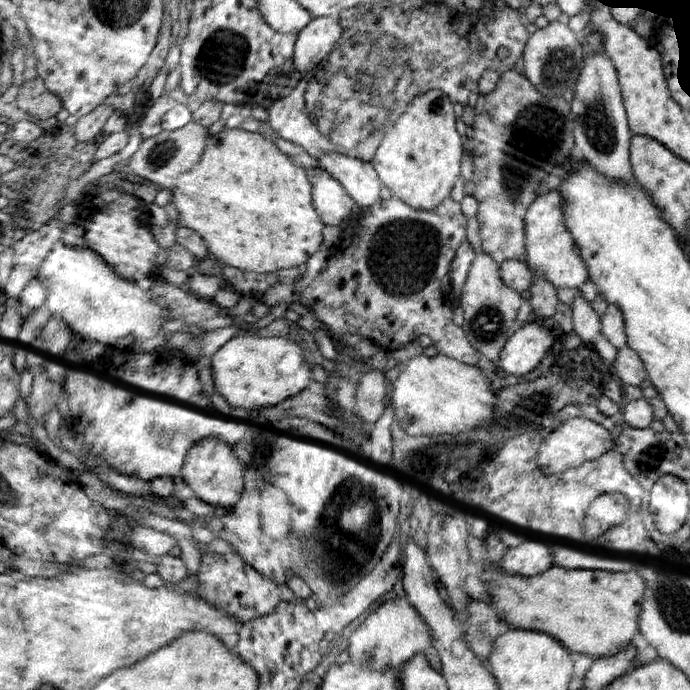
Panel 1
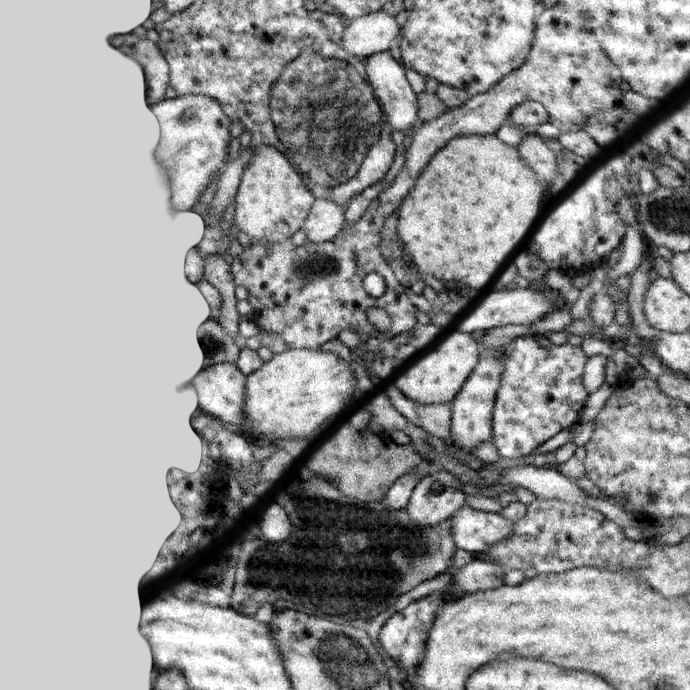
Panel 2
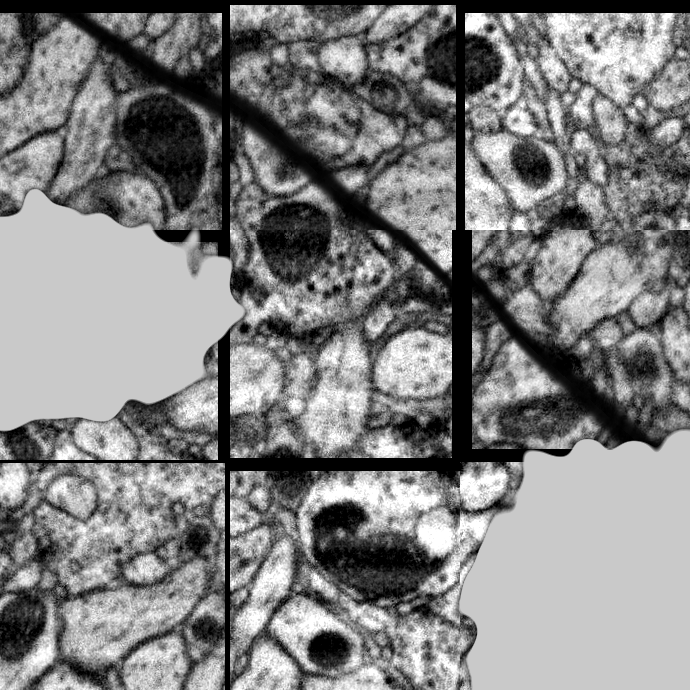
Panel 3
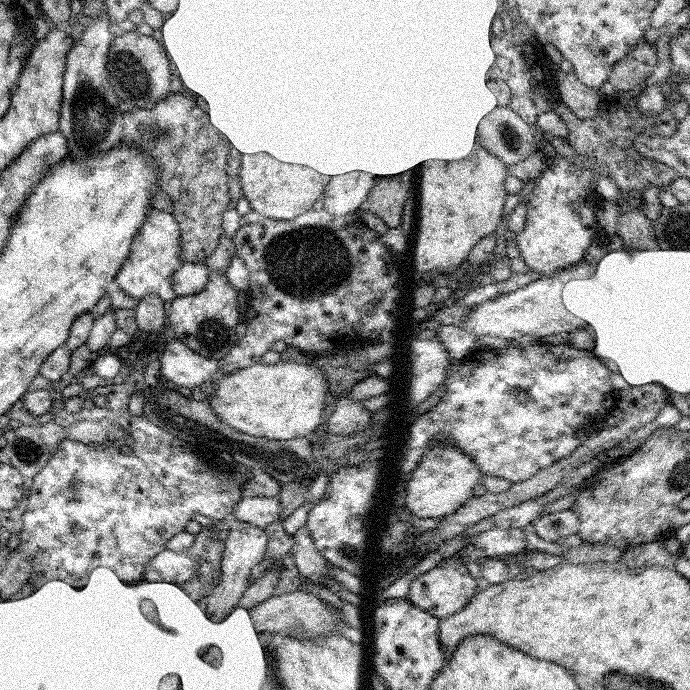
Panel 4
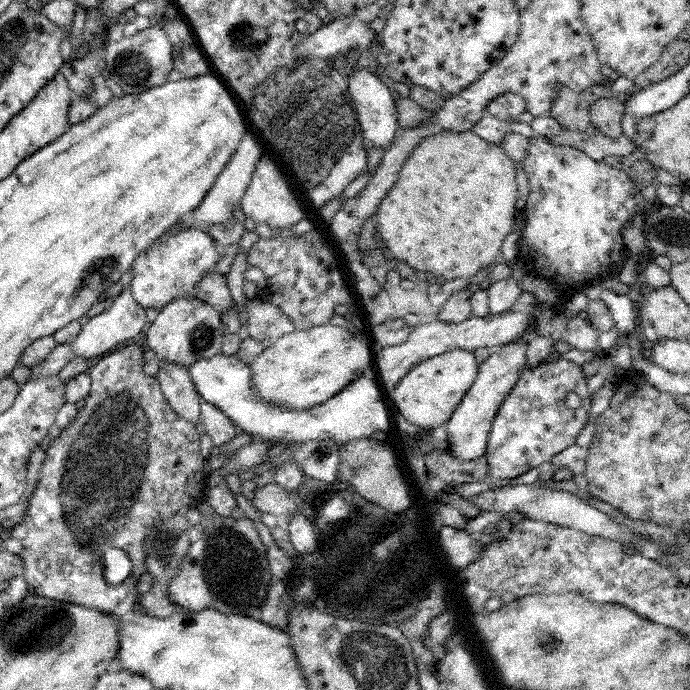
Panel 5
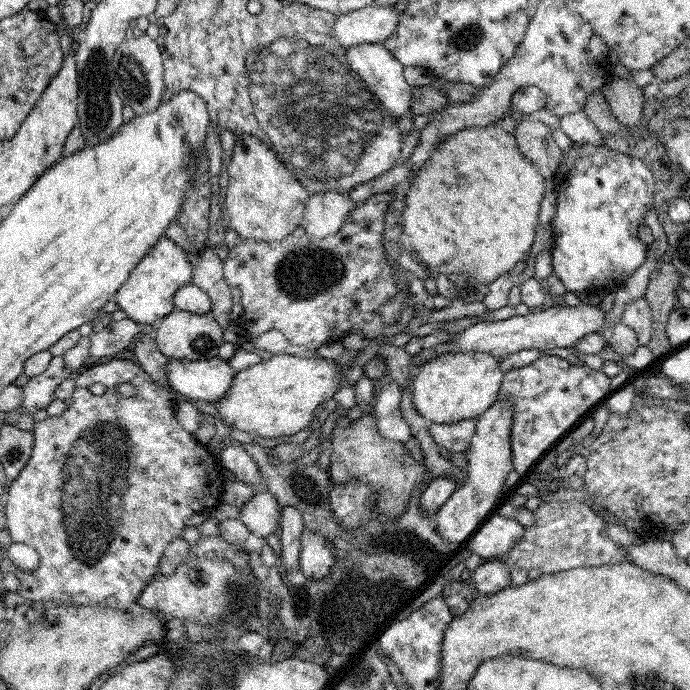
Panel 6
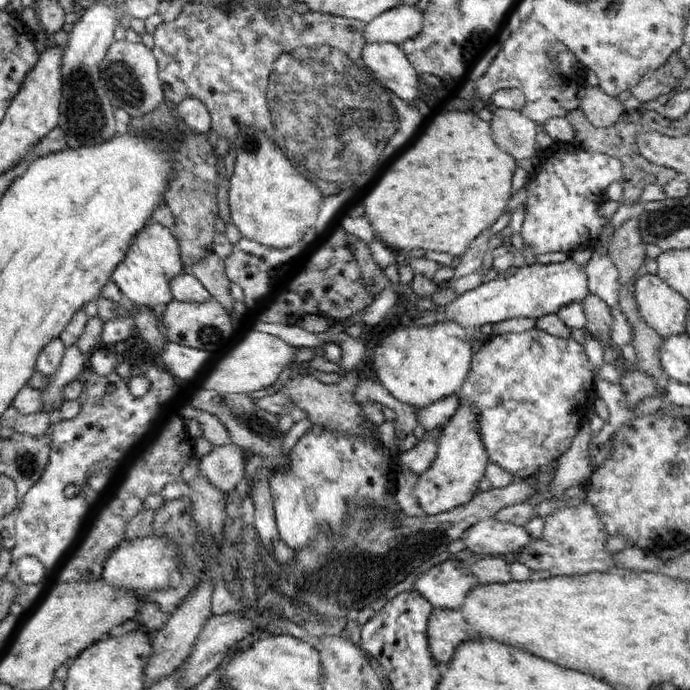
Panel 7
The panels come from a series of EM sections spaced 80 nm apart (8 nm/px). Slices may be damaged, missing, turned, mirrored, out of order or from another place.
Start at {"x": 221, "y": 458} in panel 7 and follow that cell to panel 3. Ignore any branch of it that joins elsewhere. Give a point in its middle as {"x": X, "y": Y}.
{"x": 236, "y": 516}

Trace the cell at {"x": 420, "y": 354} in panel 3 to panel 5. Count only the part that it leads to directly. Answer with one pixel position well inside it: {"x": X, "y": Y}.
{"x": 430, "y": 395}

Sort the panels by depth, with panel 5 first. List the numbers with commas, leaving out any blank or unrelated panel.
5, 2, 6, 7, 4, 1, 3

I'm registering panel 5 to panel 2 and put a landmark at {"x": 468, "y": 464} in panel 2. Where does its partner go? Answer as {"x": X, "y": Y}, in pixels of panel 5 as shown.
{"x": 456, "y": 488}

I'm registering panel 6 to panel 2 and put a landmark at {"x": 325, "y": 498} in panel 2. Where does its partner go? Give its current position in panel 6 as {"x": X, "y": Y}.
{"x": 351, "y": 526}

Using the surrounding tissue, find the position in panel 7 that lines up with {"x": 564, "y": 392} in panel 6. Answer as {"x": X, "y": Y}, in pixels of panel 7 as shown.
{"x": 541, "y": 372}

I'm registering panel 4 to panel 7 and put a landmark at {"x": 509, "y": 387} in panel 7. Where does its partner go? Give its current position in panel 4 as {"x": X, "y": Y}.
{"x": 506, "y": 396}

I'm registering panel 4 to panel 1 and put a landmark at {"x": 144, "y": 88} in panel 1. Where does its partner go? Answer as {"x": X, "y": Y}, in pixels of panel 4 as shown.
{"x": 529, "y": 55}

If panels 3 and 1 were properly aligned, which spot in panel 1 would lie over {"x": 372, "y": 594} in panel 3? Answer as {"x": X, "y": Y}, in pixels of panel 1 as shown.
{"x": 332, "y": 588}

